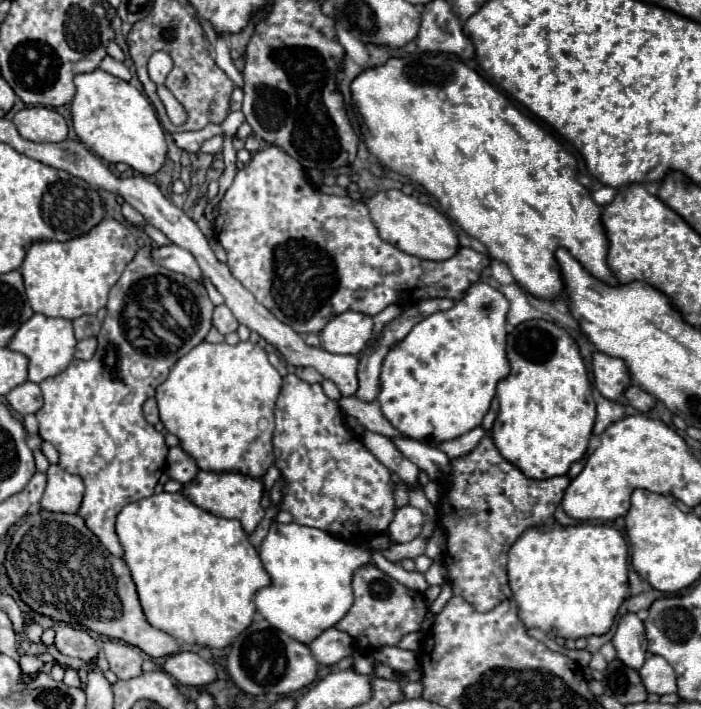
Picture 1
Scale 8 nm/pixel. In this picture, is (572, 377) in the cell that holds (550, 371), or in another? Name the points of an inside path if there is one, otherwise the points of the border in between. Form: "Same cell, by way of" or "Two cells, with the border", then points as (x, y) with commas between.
Same cell, by way of (561, 375)

